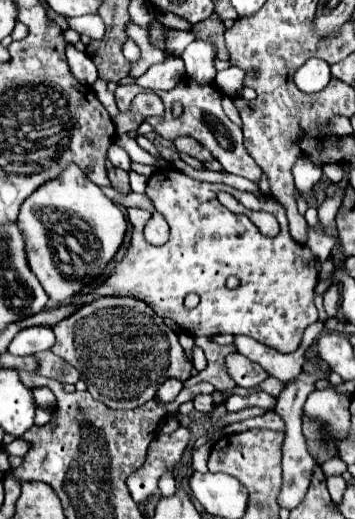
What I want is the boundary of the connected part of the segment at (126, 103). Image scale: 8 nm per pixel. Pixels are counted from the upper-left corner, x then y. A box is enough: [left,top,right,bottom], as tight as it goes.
[116,83,146,111]

